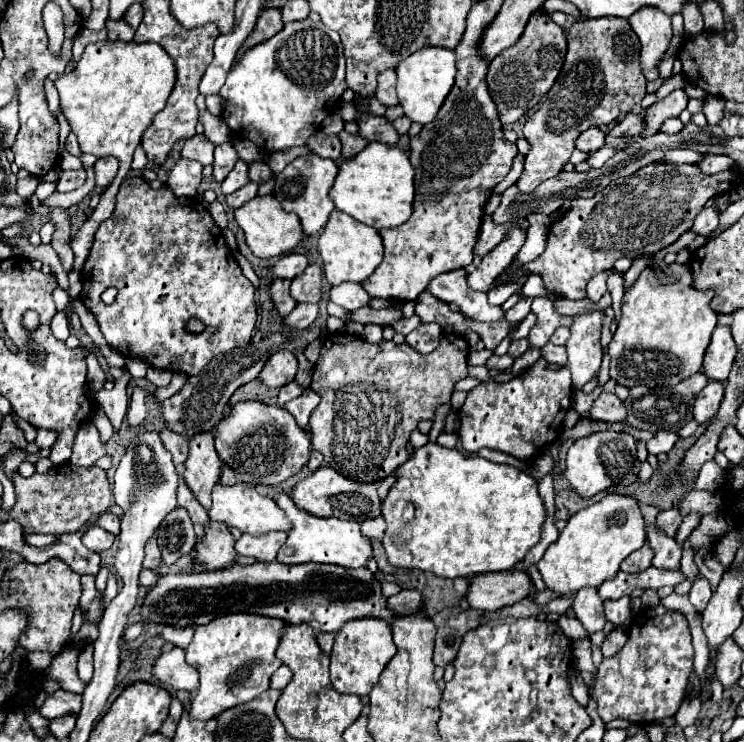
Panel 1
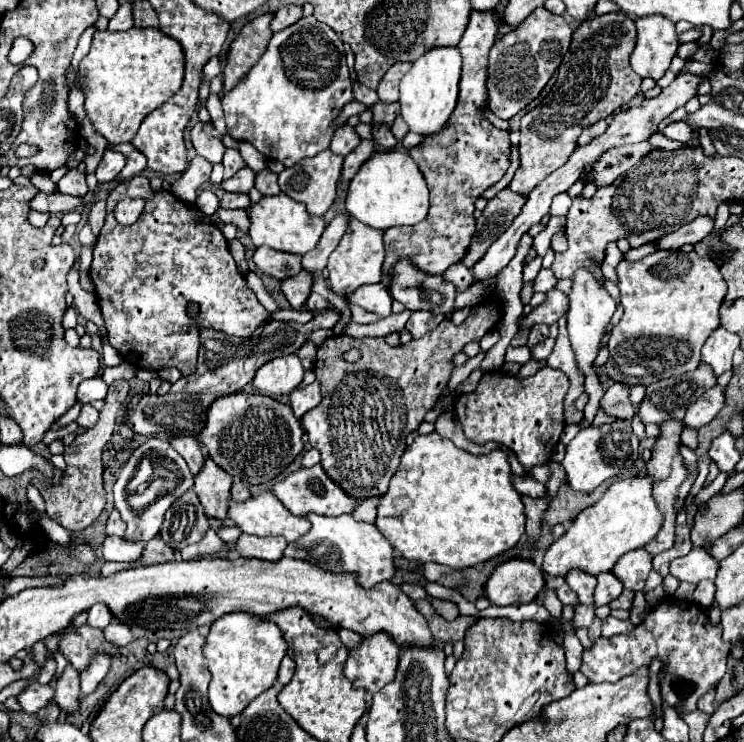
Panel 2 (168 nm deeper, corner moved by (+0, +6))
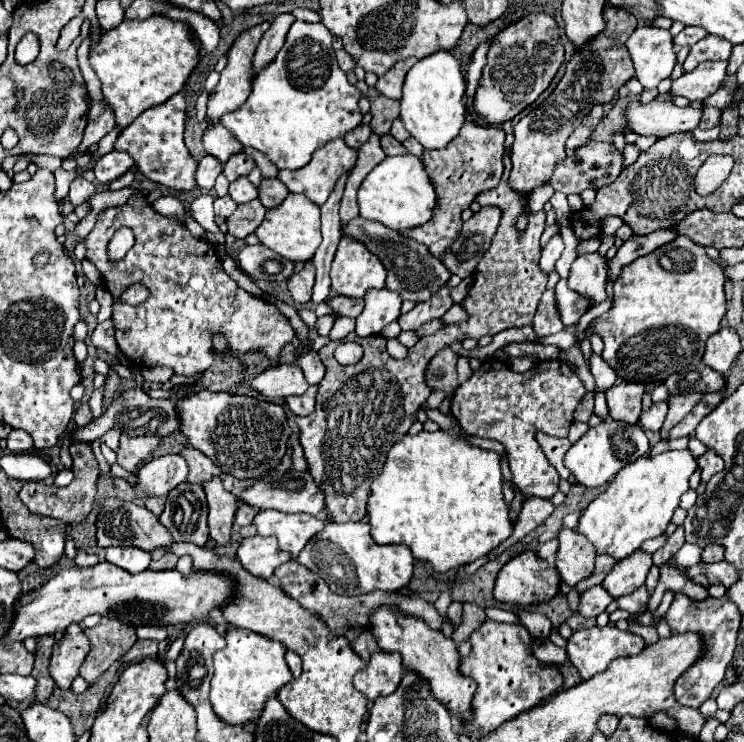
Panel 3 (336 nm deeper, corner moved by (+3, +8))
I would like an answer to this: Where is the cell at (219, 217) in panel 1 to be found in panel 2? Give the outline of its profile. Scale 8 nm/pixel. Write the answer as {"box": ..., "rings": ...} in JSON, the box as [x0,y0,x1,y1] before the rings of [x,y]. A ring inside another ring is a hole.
{"box":[215,206,249,232],"rings":[[[219,206],[215,214],[221,218],[221,222],[224,224],[235,224],[243,232],[247,232],[247,228],[249,228],[249,218],[247,218],[245,210],[225,210]]]}

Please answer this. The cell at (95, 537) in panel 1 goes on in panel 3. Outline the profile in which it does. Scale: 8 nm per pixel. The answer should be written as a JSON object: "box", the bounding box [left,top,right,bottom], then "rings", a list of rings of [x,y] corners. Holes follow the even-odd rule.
{"box":[106,548,150,572],"rings":[[[108,548],[106,560],[128,572],[142,572],[150,564],[150,552],[140,548]]]}

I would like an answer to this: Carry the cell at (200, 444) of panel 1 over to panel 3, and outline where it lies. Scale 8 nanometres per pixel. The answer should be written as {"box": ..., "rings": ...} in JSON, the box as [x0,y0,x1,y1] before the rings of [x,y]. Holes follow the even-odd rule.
{"box":[204,478,238,546],"rings":[[[214,478],[204,484],[204,492],[208,498],[208,528],[210,528],[210,540],[218,546],[228,546],[232,536],[232,524],[234,514],[238,508],[236,496],[230,494],[220,478]]]}

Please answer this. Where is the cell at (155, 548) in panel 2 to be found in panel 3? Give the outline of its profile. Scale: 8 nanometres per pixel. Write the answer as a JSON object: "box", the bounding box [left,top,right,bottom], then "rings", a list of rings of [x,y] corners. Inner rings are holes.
{"box":[150,554,178,570],"rings":[[[164,554],[160,560],[150,564],[150,570],[172,570],[172,568],[176,568],[176,562],[178,562],[178,558],[174,554]]]}

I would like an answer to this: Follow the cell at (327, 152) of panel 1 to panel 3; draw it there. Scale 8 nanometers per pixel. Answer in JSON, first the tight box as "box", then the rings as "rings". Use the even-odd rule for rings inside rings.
{"box":[344,124,372,148],"rings":[[[360,124],[358,128],[354,128],[352,132],[348,132],[348,136],[344,136],[344,142],[350,146],[350,148],[360,148],[372,134],[372,128],[370,124]]]}

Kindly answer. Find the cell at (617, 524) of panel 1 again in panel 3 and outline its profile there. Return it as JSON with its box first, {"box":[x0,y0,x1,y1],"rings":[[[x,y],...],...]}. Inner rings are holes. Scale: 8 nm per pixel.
{"box":[578,448,698,560],"rings":[[[688,448],[686,450],[668,450],[668,452],[662,452],[656,456],[642,456],[640,460],[622,468],[612,478],[612,484],[608,484],[608,488],[582,512],[578,532],[584,534],[596,546],[598,554],[610,554],[610,556],[622,560],[624,556],[636,552],[644,540],[664,534],[674,510],[680,504],[680,496],[690,488],[688,480],[696,472],[696,468],[698,468],[696,456]]]}

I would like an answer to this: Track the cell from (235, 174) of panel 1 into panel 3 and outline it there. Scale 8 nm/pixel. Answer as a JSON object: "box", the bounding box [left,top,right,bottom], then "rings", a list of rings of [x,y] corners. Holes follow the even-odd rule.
{"box":[230,178,258,204],"rings":[[[238,178],[230,184],[230,196],[234,202],[246,204],[246,202],[252,202],[254,198],[258,198],[258,190],[248,178]]]}

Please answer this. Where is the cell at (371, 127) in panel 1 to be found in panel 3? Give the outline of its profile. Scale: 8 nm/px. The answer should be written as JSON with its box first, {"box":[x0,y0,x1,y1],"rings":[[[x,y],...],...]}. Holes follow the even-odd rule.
{"box":[382,134,408,156],"rings":[[[386,134],[386,136],[382,136],[382,148],[384,148],[384,152],[386,152],[386,156],[396,156],[396,154],[408,154],[408,150],[398,142],[398,140],[394,140],[390,134]]]}

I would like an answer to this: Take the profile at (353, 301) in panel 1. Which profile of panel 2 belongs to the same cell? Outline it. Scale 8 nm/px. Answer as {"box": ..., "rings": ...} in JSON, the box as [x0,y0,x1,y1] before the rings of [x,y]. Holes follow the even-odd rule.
{"box":[345,284,393,318],"rings":[[[381,284],[359,286],[359,290],[355,290],[355,294],[347,294],[345,300],[351,304],[357,304],[369,312],[377,312],[383,318],[391,314],[393,298],[389,296],[389,290]]]}

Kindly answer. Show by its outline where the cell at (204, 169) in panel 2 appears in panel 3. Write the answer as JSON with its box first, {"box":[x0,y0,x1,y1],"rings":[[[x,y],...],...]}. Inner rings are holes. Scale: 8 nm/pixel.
{"box":[196,154,222,190],"rings":[[[210,154],[204,156],[200,160],[200,164],[198,164],[198,170],[196,170],[198,186],[204,188],[204,190],[212,190],[220,172],[222,172],[222,164],[214,156],[210,156]]]}

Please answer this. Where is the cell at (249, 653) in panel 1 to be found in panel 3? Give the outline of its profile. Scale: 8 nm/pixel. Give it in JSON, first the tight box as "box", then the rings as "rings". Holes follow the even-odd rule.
{"box":[210,628,292,724],"rings":[[[228,628],[226,648],[214,654],[214,676],[210,688],[210,704],[218,718],[226,724],[256,722],[264,704],[284,684],[292,680],[292,672],[284,660],[286,648],[252,630]]]}

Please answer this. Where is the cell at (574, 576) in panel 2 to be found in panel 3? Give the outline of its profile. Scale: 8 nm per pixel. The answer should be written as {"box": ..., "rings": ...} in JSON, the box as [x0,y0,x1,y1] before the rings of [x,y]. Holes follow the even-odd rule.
{"box":[556,528,596,586],"rings":[[[562,528],[558,534],[558,554],[556,554],[556,568],[562,580],[568,586],[576,586],[580,580],[592,576],[594,572],[594,558],[596,550],[580,532]]]}

